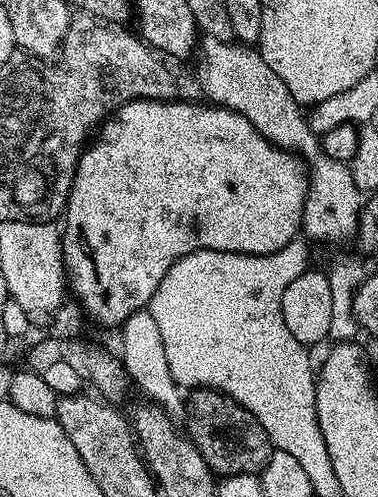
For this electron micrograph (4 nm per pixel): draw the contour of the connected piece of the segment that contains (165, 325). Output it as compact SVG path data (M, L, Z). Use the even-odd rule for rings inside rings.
M297 239L286 243L286 247L270 255L223 253L199 249L178 259L178 263L174 263L170 271L166 271L166 279L158 283L158 291L154 291L152 296L150 312L154 315L154 323L158 323L158 332L162 335L162 347L166 347L166 363L170 363L170 375L174 375L177 385L187 387L189 390L217 389L219 393L225 393L227 397L234 398L239 405L246 407L246 411L250 411L250 415L254 415L258 423L263 423L264 413L280 413L280 417L268 417L268 421L288 421L288 417L292 417L292 421L300 421L300 413L304 413L304 401L312 405L312 397L316 394L316 378L304 381L304 377L300 377L300 369L308 373L314 369L314 361L308 358L309 350L302 343L298 343L298 339L294 339L294 335L290 335L290 330L286 328L286 319L282 319L282 291L286 291L286 287L290 287L290 283L294 283L294 279L298 279L298 275L302 275L309 268L308 249L302 241ZM292 373L296 373L300 381L292 381Z

